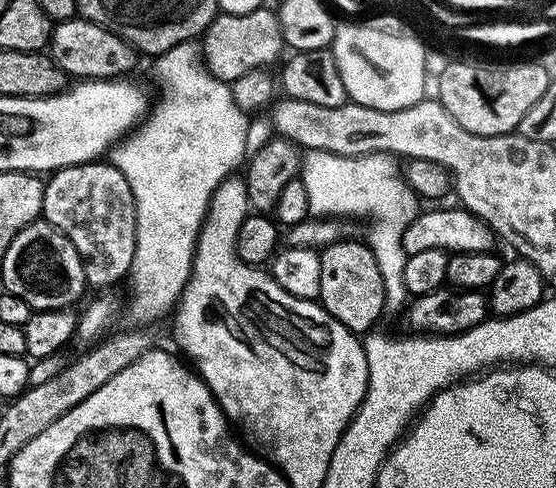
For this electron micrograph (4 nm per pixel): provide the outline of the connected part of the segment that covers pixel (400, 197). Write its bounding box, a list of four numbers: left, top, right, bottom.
[299,150,419,312]

